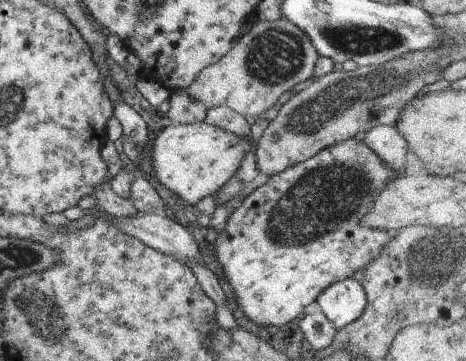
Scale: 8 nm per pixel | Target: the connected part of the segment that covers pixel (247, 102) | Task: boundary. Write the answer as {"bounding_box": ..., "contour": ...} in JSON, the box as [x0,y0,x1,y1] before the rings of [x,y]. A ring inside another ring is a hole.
{"bounding_box":[185,18,317,117],"contour":[[[286,18],[262,22],[252,20],[249,31],[236,39],[232,50],[202,70],[185,92],[202,102],[207,110],[226,106],[245,117],[262,116],[277,105],[284,92],[313,76],[317,58],[308,34]]]}

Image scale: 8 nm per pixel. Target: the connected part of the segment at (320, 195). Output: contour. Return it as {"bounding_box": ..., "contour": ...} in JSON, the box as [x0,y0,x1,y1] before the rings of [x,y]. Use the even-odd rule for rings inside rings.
{"bounding_box":[216,138,396,326],"contour":[[[350,138],[323,148],[306,162],[294,164],[256,188],[237,205],[216,239],[216,258],[231,284],[236,301],[248,319],[257,325],[284,326],[314,308],[320,292],[334,282],[364,270],[390,242],[392,233],[362,226],[362,216],[372,208],[376,196],[396,172],[388,168],[364,141]]]}

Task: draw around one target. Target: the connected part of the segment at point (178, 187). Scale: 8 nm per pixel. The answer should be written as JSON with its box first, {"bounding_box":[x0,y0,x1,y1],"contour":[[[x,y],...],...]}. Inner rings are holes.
{"bounding_box":[152,121,251,205],"contour":[[[206,121],[190,124],[174,123],[158,133],[152,146],[152,168],[158,180],[184,202],[195,205],[202,198],[215,194],[236,175],[241,162],[251,151],[251,134],[246,138],[226,132]]]}

